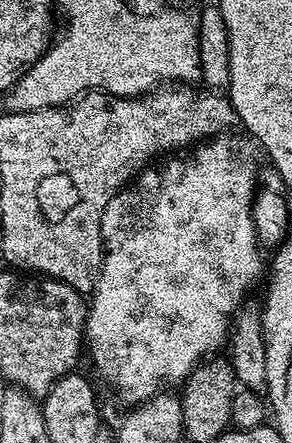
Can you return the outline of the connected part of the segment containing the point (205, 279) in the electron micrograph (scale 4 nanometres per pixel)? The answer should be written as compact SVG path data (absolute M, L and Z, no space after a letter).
M219 137L214 141L200 142L198 145L192 146L186 153L164 158L158 165L144 167L126 187L122 187L113 197L113 201L109 201L109 205L105 205L105 213L101 213L103 264L99 270L99 277L95 280L95 289L89 295L85 347L89 355L91 351L91 359L95 362L100 377L127 402L127 405L147 402L154 395L170 388L167 387L170 383L182 384L200 363L208 357L214 356L218 352L215 350L222 343L224 346L228 342L233 316L240 310L243 303L241 301L247 295L247 287L253 286L259 279L261 244L255 232L253 213L251 212L257 190L255 175L249 168L242 167L235 160L235 151L225 140L226 138Z

